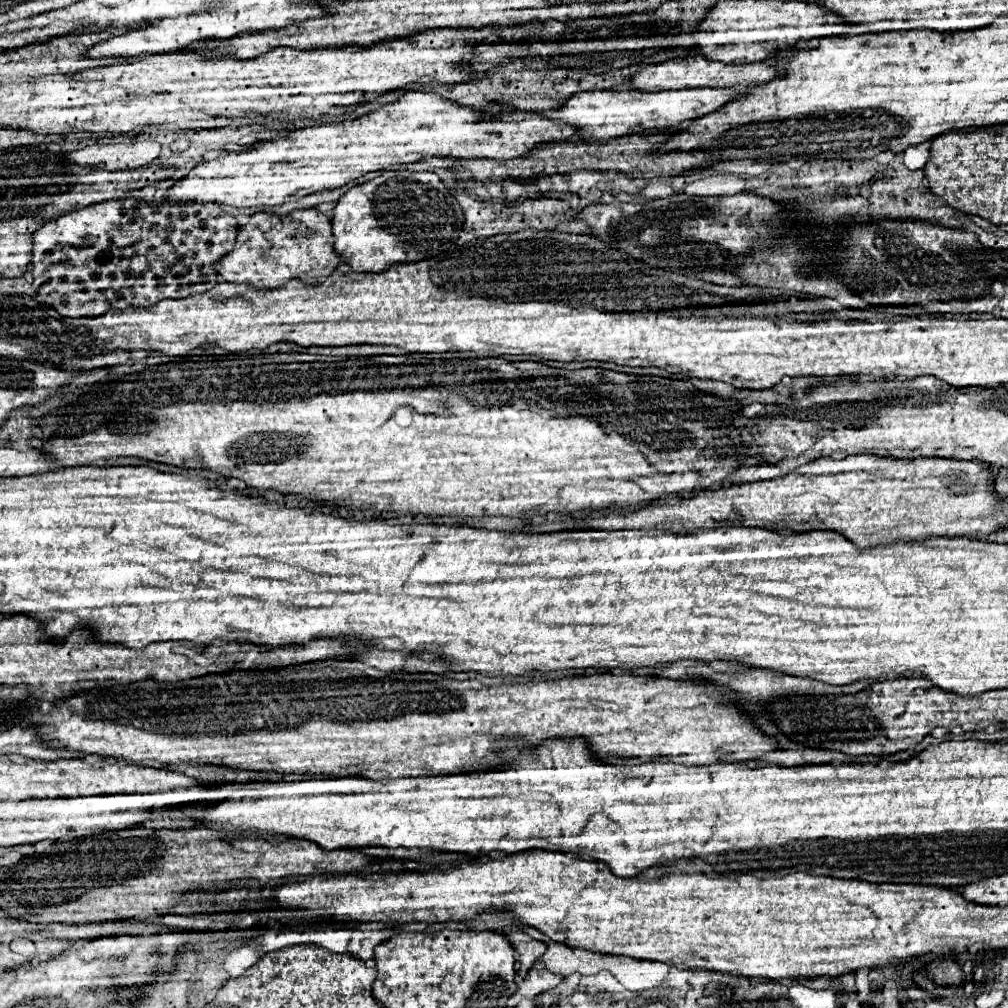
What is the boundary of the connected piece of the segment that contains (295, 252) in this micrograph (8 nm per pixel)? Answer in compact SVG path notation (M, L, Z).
M296 209L286 217L264 211L254 213L248 225L240 227L234 251L216 263L216 273L224 281L252 283L258 289L280 287L292 277L312 285L322 283L336 269L336 265L342 263L340 255L332 249L332 241L334 237L328 215L314 213L310 209Z

